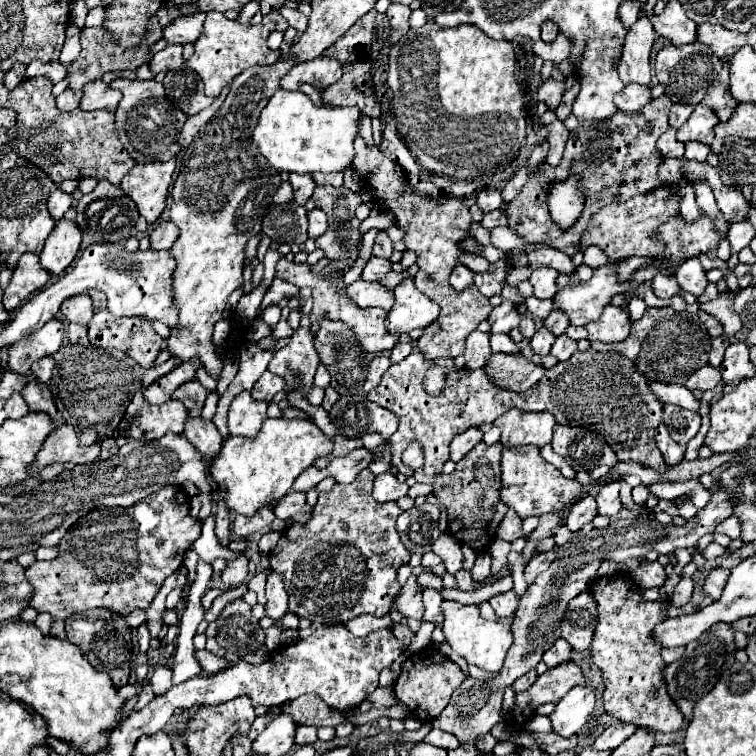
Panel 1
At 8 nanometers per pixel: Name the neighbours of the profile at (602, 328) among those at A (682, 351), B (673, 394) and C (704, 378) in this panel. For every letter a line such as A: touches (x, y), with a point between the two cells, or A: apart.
A: touches (628, 334)
B: apart
C: apart

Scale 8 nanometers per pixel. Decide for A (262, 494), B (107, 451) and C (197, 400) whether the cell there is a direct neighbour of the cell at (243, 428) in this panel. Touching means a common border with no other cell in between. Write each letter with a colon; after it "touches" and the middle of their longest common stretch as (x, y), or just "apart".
A: touches (250, 438)
B: apart
C: apart

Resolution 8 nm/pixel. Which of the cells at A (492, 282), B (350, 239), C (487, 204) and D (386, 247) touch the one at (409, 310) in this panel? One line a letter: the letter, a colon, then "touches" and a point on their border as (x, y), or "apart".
A: apart
B: apart
C: apart
D: apart

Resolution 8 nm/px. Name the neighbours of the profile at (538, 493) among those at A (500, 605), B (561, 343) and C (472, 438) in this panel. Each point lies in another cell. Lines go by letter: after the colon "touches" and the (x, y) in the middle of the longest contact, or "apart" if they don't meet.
A: apart
B: apart
C: apart

